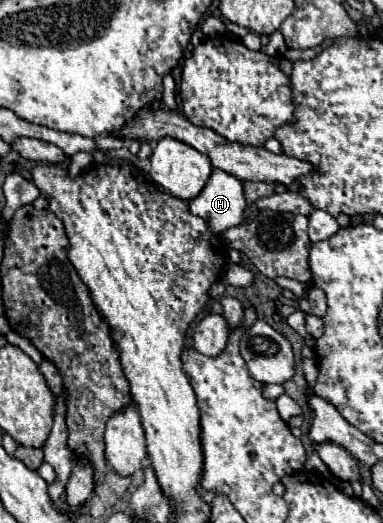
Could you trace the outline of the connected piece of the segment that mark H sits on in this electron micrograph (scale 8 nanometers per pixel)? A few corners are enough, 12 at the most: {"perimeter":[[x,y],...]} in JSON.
{"perimeter":[[213,169],[189,211],[215,233],[243,223],[237,177]]}

